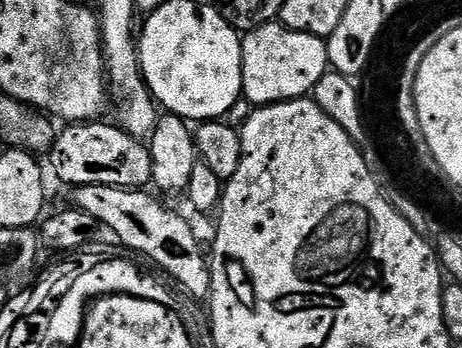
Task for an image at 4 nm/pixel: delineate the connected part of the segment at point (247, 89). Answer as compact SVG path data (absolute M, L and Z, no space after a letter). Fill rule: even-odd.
M269 23L251 30L243 38L241 75L244 77L243 99L249 106L275 105L277 101L304 99L329 71L325 38L299 33L279 23Z

